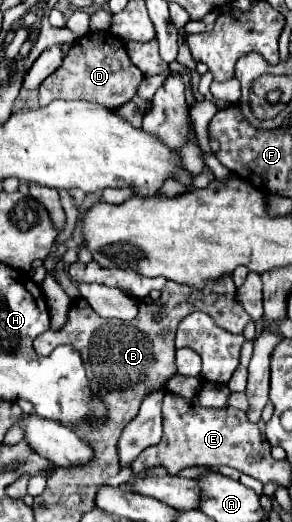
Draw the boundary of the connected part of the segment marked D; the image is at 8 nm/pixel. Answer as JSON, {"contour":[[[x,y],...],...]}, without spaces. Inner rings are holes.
{"contour":[[[110,31],[86,33],[72,45],[62,67],[40,85],[40,105],[44,107],[56,99],[84,99],[102,103],[108,109],[118,109],[136,95],[142,79],[144,75],[132,65],[126,45],[118,37],[112,37]]]}

